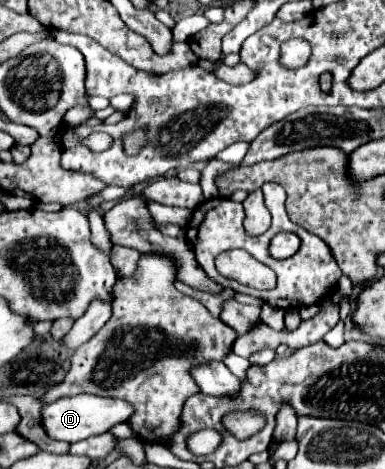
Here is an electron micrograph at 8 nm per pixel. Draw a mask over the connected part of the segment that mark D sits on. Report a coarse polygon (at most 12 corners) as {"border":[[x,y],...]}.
{"border":[[99,395],[43,407],[49,437],[77,443],[129,421],[133,405]]}

